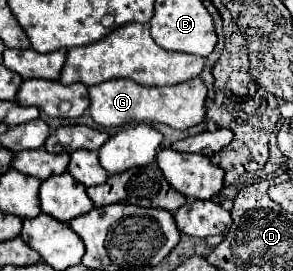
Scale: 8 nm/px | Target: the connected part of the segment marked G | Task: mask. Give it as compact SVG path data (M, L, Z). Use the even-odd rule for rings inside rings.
M201 77L171 87L141 87L131 79L111 79L89 87L89 113L101 127L121 127L133 123L165 123L173 129L189 129L205 117L207 87Z

